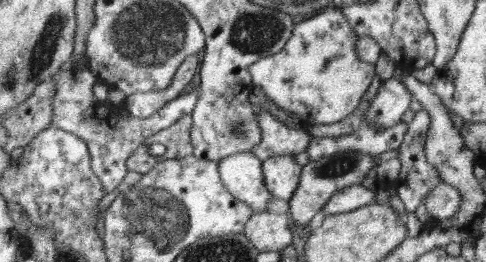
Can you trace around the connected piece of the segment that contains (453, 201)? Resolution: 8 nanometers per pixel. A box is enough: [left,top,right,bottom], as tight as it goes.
[424,182,461,219]

